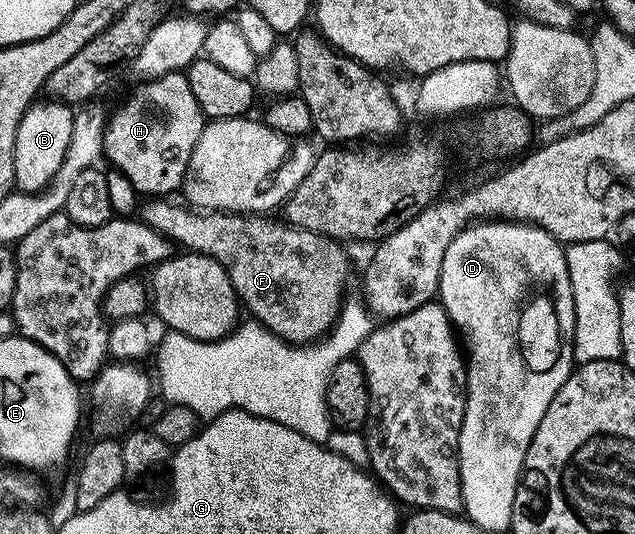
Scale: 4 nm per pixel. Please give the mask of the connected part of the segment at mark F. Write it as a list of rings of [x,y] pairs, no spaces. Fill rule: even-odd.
[[[153,198],[146,202],[149,203],[144,203],[139,210],[142,222],[159,231],[178,247],[217,260],[230,277],[240,305],[246,311],[249,309],[254,314],[252,317],[260,325],[266,326],[272,334],[294,344],[316,342],[328,334],[347,294],[345,281],[349,278],[349,258],[340,241],[315,231],[299,230],[281,220],[276,222],[273,216],[266,216],[264,213],[235,214],[223,210],[202,212],[163,198]]]

